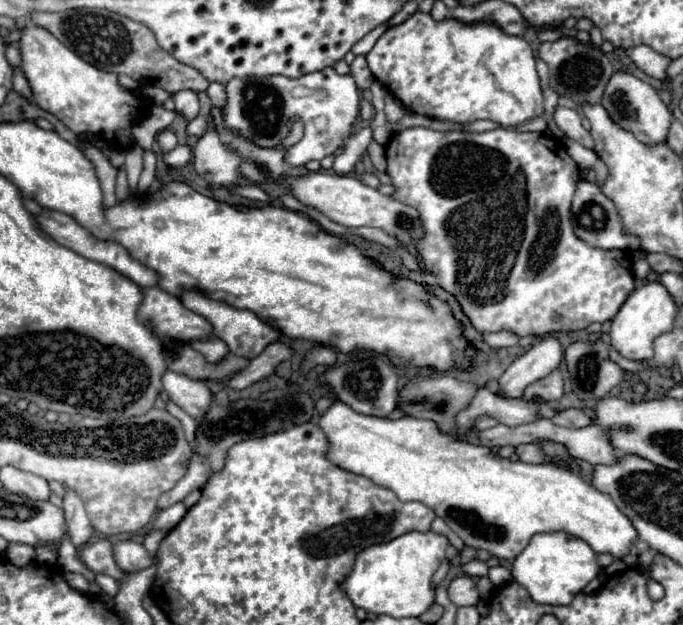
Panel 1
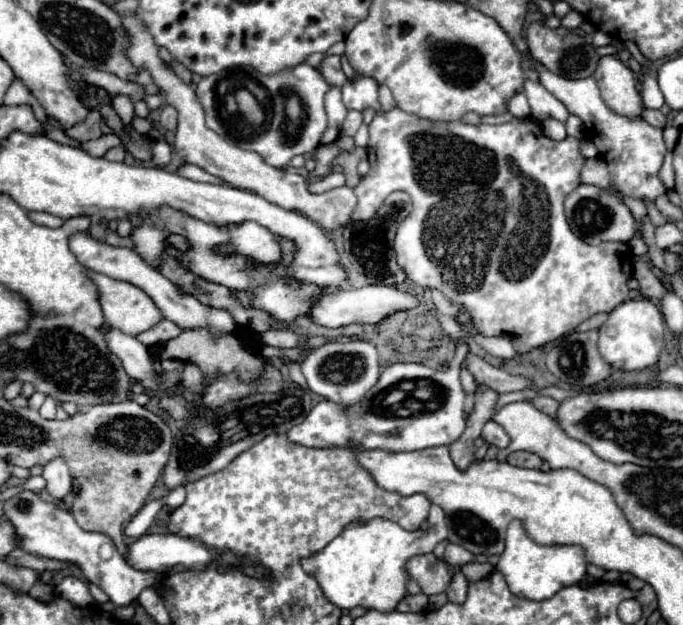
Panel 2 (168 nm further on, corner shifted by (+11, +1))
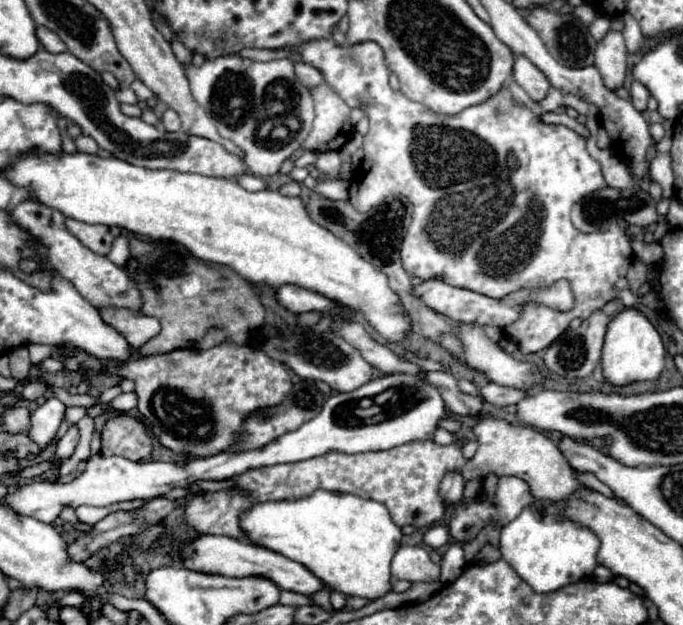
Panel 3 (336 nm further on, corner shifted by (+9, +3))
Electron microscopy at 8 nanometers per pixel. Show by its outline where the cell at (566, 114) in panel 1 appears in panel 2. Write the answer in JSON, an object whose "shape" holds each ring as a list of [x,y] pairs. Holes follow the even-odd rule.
{"shape":[[[524,79],[524,93],[528,97],[528,103],[532,107],[532,117],[534,119],[558,119],[558,121],[566,121],[568,119],[568,109],[564,107],[564,103],[560,103],[552,93],[548,93],[538,81],[532,79]]]}

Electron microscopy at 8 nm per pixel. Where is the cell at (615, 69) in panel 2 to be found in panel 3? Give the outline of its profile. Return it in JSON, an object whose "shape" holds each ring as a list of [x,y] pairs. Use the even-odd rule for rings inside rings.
{"shape":[[[608,31],[596,47],[596,61],[594,67],[600,71],[604,85],[614,91],[624,85],[624,77],[628,71],[626,63],[626,45],[620,31]]]}

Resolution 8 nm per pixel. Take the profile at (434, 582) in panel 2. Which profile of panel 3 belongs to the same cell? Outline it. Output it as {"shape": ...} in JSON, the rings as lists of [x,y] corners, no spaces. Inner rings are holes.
{"shape":[[[402,545],[392,559],[392,577],[412,583],[434,583],[440,581],[440,565],[432,563],[422,547]]]}

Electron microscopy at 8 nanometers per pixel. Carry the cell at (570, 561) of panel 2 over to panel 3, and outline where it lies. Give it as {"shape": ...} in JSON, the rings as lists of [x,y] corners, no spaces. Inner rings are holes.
{"shape":[[[552,507],[544,509],[544,515],[536,519],[534,509],[524,509],[512,523],[502,529],[500,535],[500,553],[502,559],[536,591],[550,593],[562,585],[586,579],[596,567],[596,553],[600,541],[586,529],[578,527],[572,521],[558,519]]]}

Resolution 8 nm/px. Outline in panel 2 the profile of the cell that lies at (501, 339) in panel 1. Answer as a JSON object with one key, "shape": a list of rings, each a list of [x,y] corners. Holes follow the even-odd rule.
{"shape":[[[462,343],[456,349],[456,359],[444,371],[420,363],[394,363],[380,373],[378,383],[366,393],[364,401],[356,405],[320,401],[300,425],[286,433],[288,443],[308,449],[362,447],[402,453],[456,441],[466,425],[462,419],[464,389],[458,377],[466,351],[468,347]]]}

